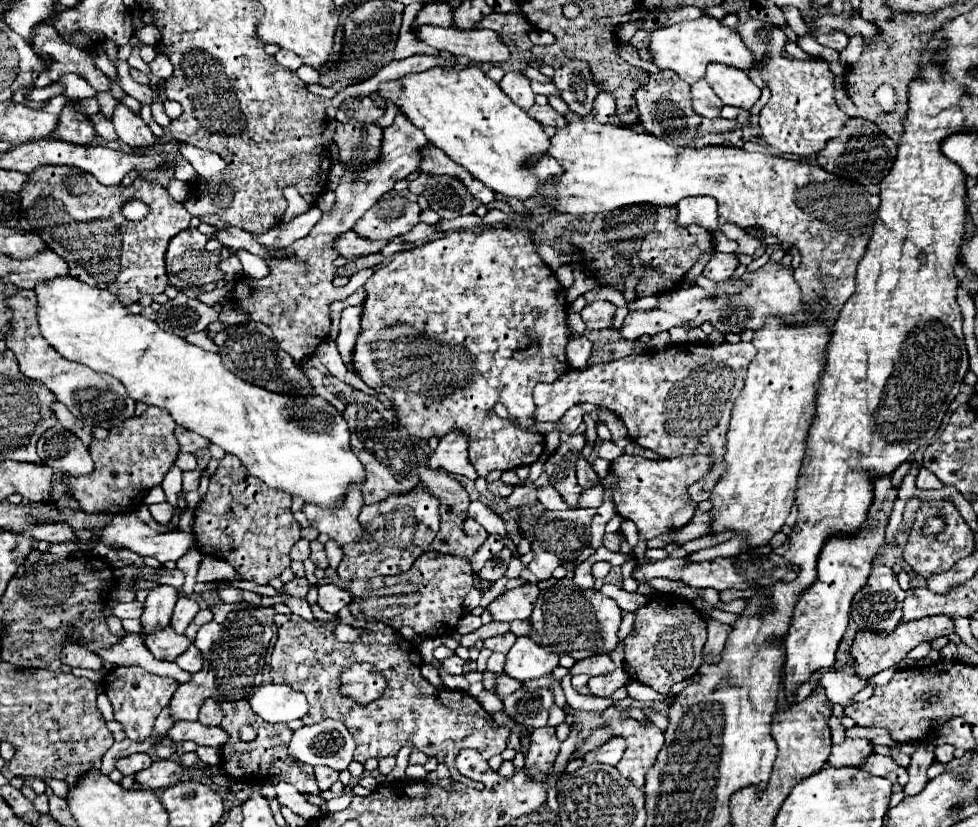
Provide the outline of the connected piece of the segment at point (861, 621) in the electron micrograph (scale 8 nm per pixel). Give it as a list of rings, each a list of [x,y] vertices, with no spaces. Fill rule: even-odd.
[[[873,563],[871,567],[871,575],[865,583],[865,587],[861,591],[857,591],[857,595],[853,597],[853,605],[851,605],[851,617],[857,623],[859,629],[863,631],[893,631],[893,627],[897,627],[897,623],[901,623],[901,607],[905,601],[905,591],[899,587],[897,583],[897,575],[881,565],[881,563]]]

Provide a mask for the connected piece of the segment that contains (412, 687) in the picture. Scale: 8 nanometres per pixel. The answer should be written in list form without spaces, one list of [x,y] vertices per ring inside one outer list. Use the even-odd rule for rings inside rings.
[[[349,605],[337,616],[335,622],[309,623],[297,615],[275,615],[279,637],[271,655],[271,679],[273,683],[287,683],[307,695],[309,713],[303,717],[305,725],[315,725],[317,721],[325,719],[341,721],[357,743],[353,757],[359,763],[365,763],[369,757],[395,757],[403,743],[413,741],[417,751],[423,751],[427,757],[445,761],[455,773],[451,777],[463,785],[467,785],[467,777],[463,781],[453,767],[461,749],[477,749],[483,757],[493,757],[505,749],[509,729],[499,727],[491,715],[483,711],[475,697],[467,695],[465,691],[433,687],[427,679],[421,677],[421,655],[413,641],[407,641],[403,635],[381,621],[357,619]],[[341,622],[363,625],[369,633],[353,643],[339,643],[333,637],[333,627]],[[359,661],[377,667],[377,671],[381,671],[387,681],[385,695],[367,705],[353,703],[353,699],[345,699],[345,695],[339,691],[341,671]]]

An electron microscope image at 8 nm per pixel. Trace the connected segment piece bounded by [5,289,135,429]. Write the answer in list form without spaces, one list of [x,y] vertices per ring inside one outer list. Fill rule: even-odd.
[[[19,289],[15,295],[11,295],[7,299],[7,305],[13,313],[13,317],[9,321],[9,329],[5,333],[7,349],[11,349],[15,353],[17,361],[19,361],[19,369],[25,377],[37,379],[43,385],[47,385],[55,393],[57,401],[67,405],[69,411],[89,427],[113,429],[133,415],[135,401],[127,395],[121,381],[113,379],[111,375],[95,373],[93,369],[89,369],[81,363],[67,361],[45,341],[45,337],[39,333],[39,325],[37,325],[37,295],[35,295],[35,291]]]

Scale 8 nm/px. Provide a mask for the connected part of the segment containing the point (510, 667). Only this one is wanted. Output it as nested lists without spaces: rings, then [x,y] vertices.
[[[517,637],[515,645],[507,653],[505,673],[517,681],[543,677],[559,665],[557,653],[549,653],[543,645],[537,645],[529,637]]]

